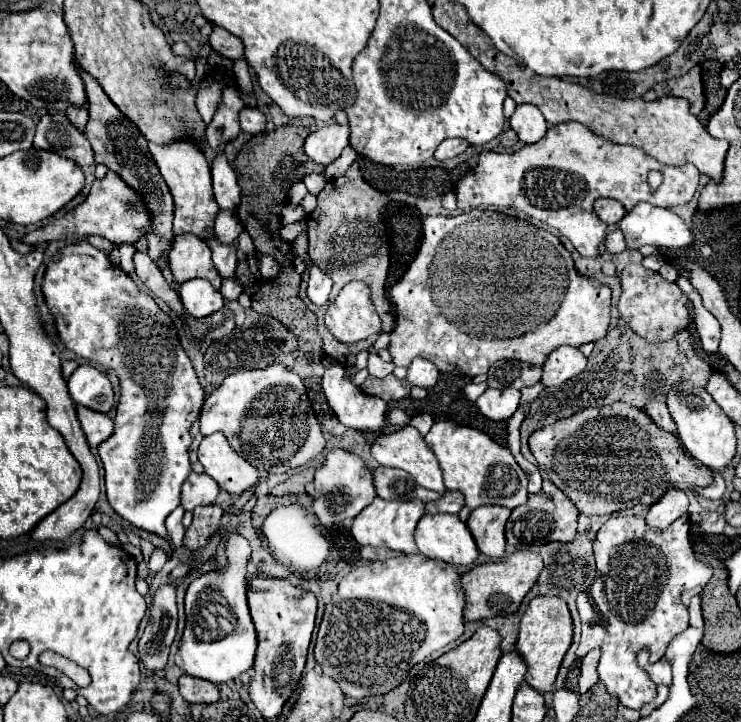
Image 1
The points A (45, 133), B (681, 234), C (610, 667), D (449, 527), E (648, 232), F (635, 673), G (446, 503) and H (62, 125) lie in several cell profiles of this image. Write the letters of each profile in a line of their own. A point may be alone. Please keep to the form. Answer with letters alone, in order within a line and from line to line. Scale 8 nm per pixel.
A H
B E
C F
D
G

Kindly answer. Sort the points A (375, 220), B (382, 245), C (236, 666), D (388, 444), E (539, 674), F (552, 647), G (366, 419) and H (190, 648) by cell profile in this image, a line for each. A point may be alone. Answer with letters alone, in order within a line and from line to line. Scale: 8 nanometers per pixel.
A B
C H
D
E F
G

